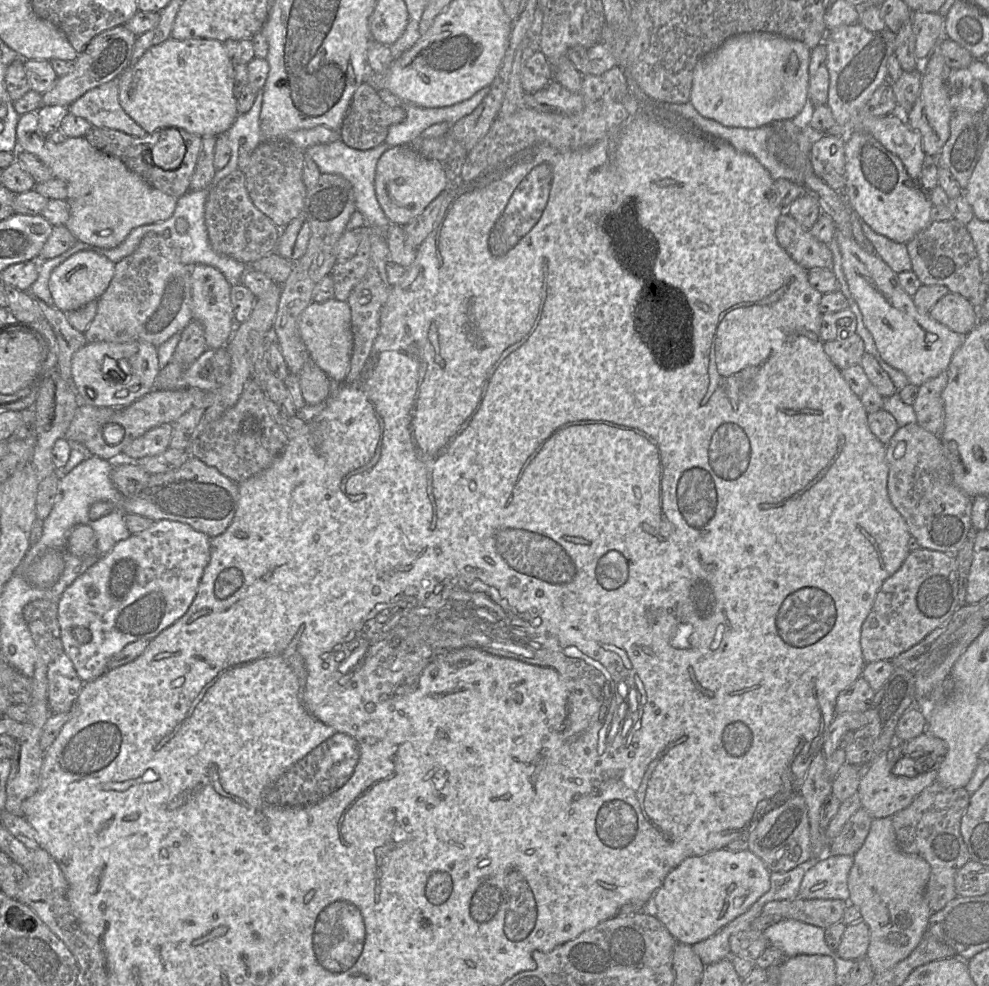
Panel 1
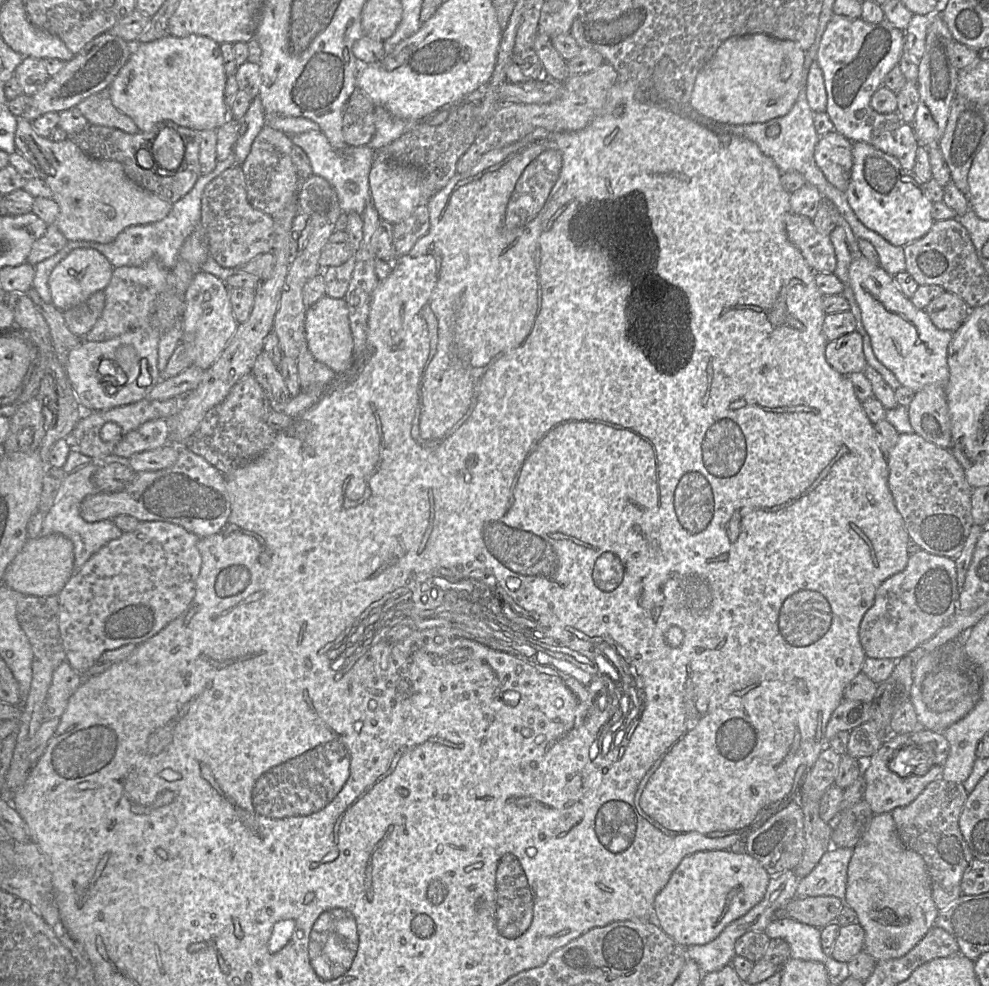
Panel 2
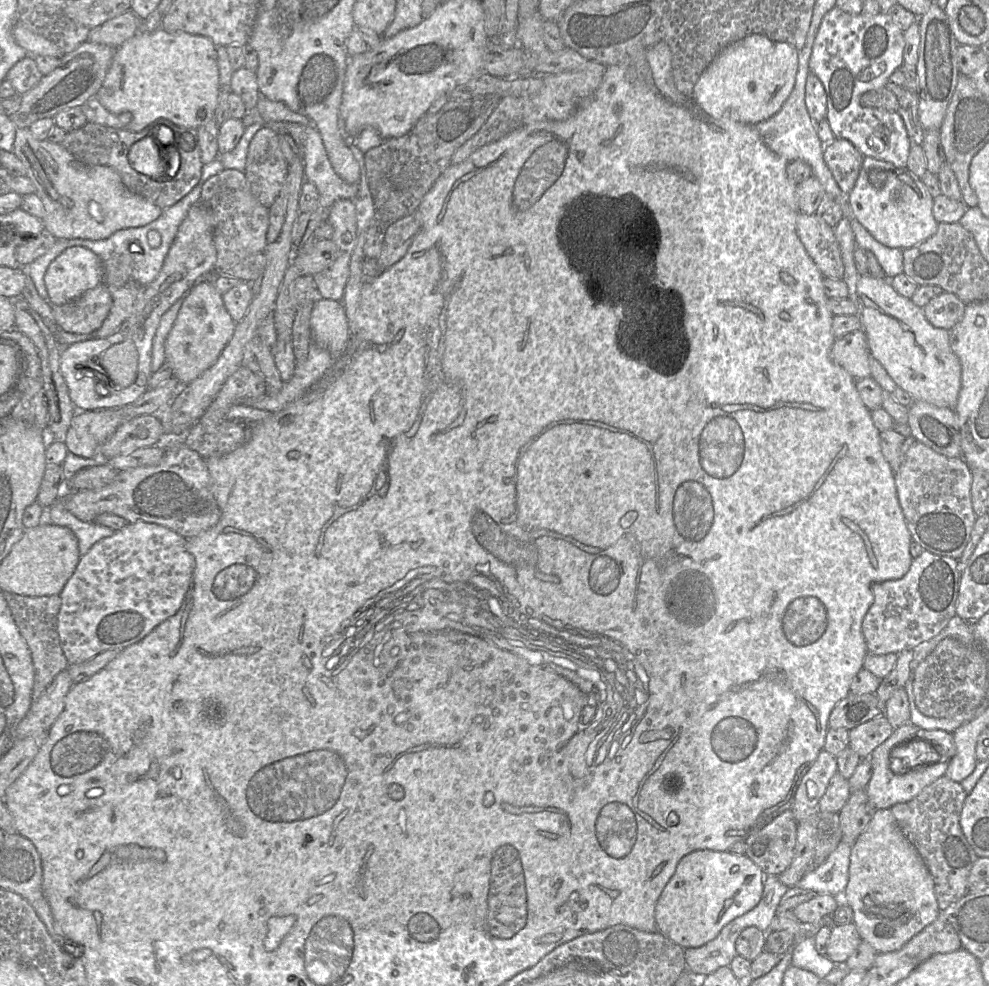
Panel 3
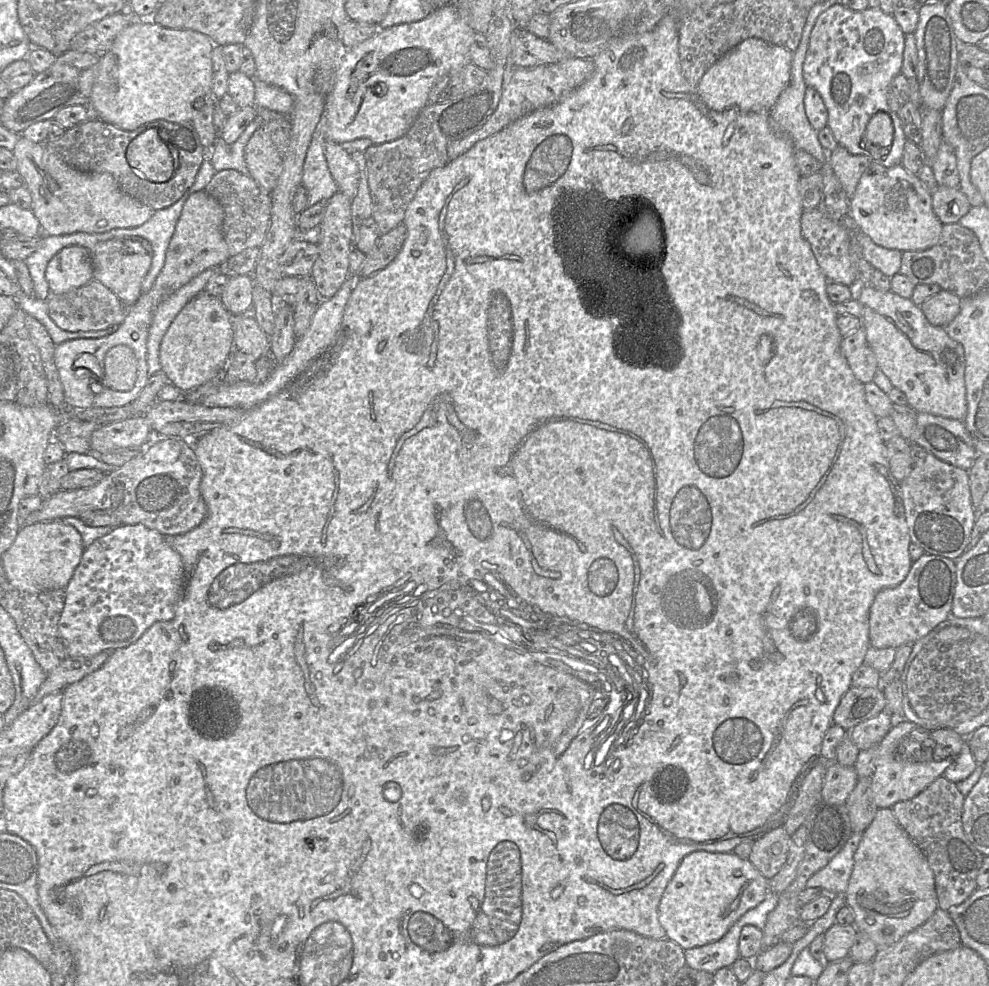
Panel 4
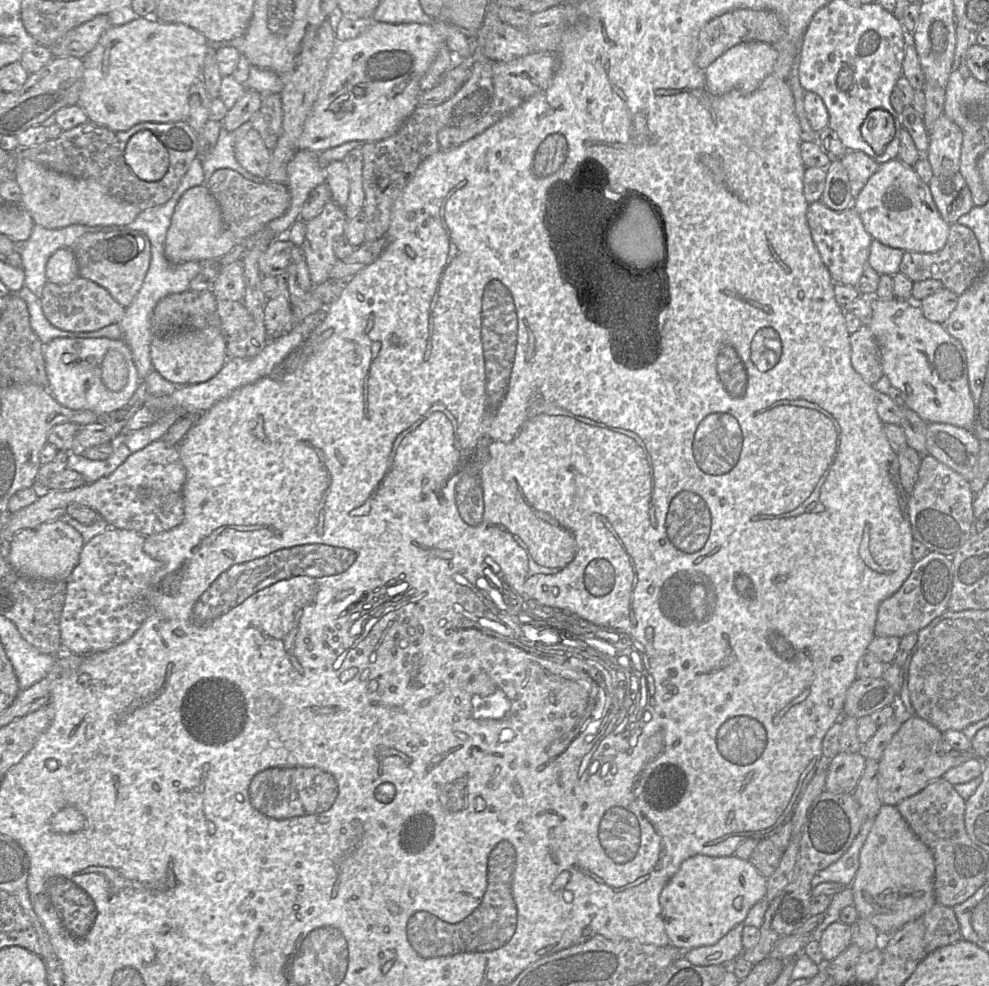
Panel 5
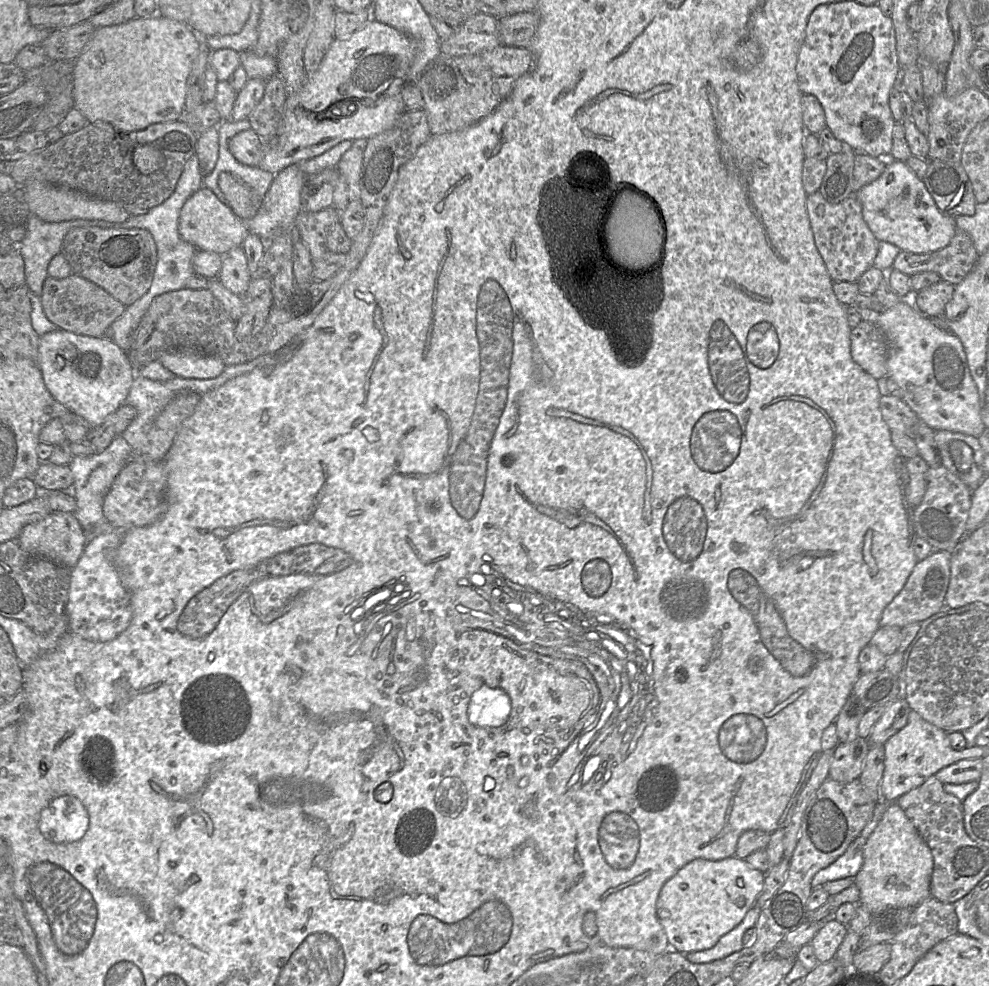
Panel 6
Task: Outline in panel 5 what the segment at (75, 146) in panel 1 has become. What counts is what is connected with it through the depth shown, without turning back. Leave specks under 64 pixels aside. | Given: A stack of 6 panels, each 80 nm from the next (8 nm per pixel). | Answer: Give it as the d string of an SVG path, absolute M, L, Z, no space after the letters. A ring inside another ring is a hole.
M20 159L14 173L15 181L22 191L21 206L35 224L45 229L61 229L74 224L123 226L133 222L142 212L138 207L115 197L93 180L59 174L28 159Z

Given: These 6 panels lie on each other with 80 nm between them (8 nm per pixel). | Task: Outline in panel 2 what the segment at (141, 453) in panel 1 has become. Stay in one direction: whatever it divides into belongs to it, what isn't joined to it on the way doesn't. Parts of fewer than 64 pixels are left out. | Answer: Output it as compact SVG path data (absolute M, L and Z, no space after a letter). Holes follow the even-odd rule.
M153 419L128 432L116 445L113 455L129 459L135 453L153 450L167 443L169 443L168 419Z

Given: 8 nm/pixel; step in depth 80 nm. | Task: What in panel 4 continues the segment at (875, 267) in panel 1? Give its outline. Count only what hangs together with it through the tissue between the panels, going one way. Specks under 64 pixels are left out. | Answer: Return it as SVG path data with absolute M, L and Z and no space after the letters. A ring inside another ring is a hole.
M872 284L865 285L859 297L862 305L862 326L874 353L878 368L889 378L895 388L907 397L908 405L916 412L964 421L967 415L965 385L965 354L963 346L947 334L945 327L929 323L920 306L911 298L903 298L893 291L880 291Z

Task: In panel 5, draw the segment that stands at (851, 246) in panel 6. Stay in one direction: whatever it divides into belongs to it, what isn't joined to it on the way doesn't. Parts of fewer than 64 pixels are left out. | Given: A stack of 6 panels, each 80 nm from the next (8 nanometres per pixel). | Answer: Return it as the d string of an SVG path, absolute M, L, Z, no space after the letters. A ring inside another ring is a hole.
M816 201L809 204L806 216L813 242L832 280L838 284L857 286L864 267L868 265L873 240L859 214L853 208L834 211L822 201Z

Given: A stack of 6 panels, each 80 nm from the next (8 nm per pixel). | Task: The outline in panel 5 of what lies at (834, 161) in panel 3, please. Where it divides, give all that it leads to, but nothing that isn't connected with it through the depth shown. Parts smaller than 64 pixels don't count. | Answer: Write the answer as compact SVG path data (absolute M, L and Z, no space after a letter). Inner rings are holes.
M846 151L840 160L848 173L851 194L856 199L880 164L862 151Z

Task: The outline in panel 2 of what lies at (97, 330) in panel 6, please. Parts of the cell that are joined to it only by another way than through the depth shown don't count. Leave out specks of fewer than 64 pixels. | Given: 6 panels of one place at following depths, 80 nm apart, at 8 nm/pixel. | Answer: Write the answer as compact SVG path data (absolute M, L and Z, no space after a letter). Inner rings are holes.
M104 290L92 294L83 303L62 311L67 328L84 338L99 319L105 306Z

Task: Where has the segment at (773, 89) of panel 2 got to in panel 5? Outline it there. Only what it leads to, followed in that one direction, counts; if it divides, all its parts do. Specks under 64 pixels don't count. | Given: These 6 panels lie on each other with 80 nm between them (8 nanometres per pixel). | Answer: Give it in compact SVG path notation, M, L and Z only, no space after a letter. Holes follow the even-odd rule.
M747 41L739 43L714 60L705 69L705 83L708 91L716 96L721 96L736 90L741 93L752 93L763 79L773 70L778 52L771 44L762 41Z

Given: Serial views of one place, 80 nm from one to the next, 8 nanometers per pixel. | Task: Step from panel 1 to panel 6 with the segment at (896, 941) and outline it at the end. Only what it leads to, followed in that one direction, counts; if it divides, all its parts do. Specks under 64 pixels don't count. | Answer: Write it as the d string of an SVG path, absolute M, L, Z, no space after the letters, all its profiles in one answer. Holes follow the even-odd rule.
M891 803L870 834L863 849L863 865L855 876L854 883L860 891L859 904L871 914L890 908L916 907L926 898L932 897L930 881L933 870L934 861L930 848L899 805Z

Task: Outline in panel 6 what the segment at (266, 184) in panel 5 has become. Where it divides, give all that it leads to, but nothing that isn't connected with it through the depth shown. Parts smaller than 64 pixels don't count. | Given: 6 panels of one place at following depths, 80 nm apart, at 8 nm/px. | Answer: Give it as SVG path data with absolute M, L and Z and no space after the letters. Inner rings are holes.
M229 172L218 177L218 187L223 194L224 204L243 222L257 214L264 196L260 196L242 180Z

